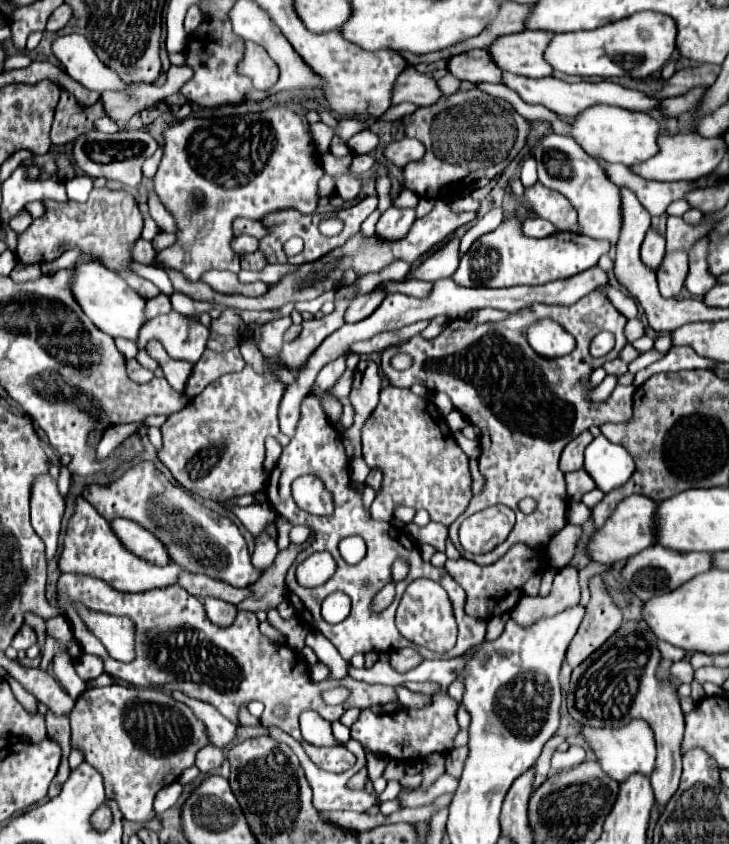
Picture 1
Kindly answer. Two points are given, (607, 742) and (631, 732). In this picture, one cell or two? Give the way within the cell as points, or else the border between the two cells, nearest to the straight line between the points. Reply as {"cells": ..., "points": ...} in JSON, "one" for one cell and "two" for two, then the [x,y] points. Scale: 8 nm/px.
{"cells":"one","points":[[619,751]]}

